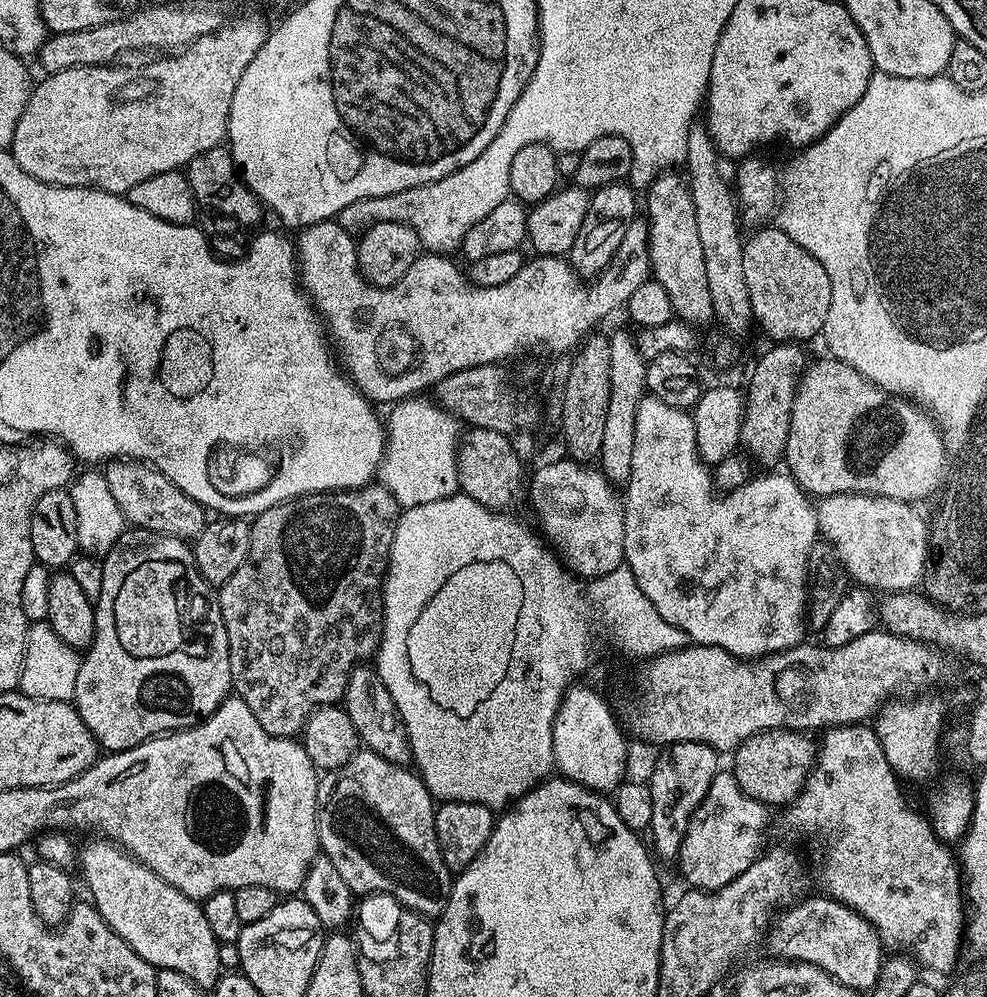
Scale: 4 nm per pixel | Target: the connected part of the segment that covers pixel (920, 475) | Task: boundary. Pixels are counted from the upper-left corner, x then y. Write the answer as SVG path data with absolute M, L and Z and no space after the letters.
M835 358L827 359L809 363L796 388L783 459L792 479L816 498L857 492L915 502L919 496L928 494L940 476L941 448L924 409L905 397L874 386L854 366L846 366L846 362Z

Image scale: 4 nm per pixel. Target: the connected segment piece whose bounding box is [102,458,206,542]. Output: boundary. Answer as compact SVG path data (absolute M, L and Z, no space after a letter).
M117 458L103 465L102 474L122 510L125 521L133 528L145 528L163 536L173 536L185 542L195 541L202 534L206 523L206 510L194 498L182 494L170 478L143 462L131 458Z

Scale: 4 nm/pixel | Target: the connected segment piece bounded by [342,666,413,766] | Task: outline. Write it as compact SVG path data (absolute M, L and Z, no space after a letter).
M358 666L353 670L344 691L342 707L350 714L350 722L354 722L354 730L367 751L386 758L386 762L405 766L413 763L412 747L406 734L406 726L402 722L398 706L394 706L394 698L390 698L390 690L386 690L375 667Z

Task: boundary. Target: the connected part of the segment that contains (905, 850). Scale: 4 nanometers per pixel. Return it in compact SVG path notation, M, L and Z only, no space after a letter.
M867 723L843 724L837 728L829 728L823 733L824 736L818 740L816 749L816 764L812 768L812 773L808 776L808 781L804 784L804 789L800 795L787 805L784 816L784 824L792 832L828 832L828 841L824 844L824 865L820 868L820 880L824 883L823 891L831 899L837 900L847 908L853 908L866 922L874 926L874 930L880 935L880 943L888 950L907 950L921 965L924 964L932 972L948 972L956 964L956 959L960 956L960 943L963 945L966 940L966 893L962 883L962 869L955 851L952 852L947 843L937 836L929 817L920 812L915 812L908 805L908 800L904 797L904 792L900 789L902 785L901 777L886 762L886 750L882 750L882 742L876 736L875 727Z

